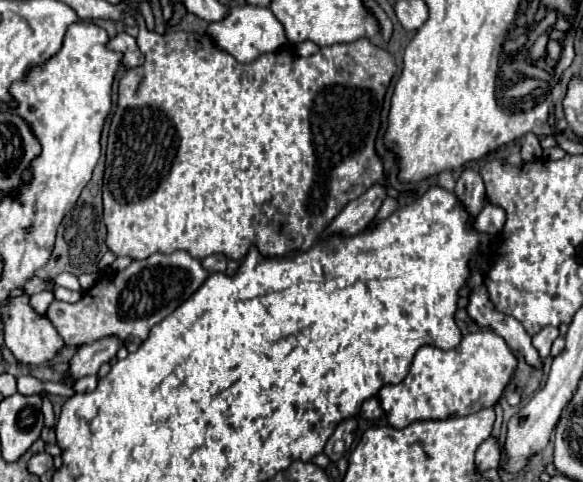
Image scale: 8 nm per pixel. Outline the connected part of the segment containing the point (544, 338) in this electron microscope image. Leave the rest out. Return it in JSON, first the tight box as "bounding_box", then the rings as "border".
{"bounding_box":[532,326,560,358],"border":[[[546,326],[546,328],[542,328],[538,334],[532,336],[532,344],[534,344],[534,348],[540,352],[542,358],[546,358],[546,356],[550,354],[550,346],[552,346],[552,342],[556,340],[558,334],[560,334],[558,328]]]}

